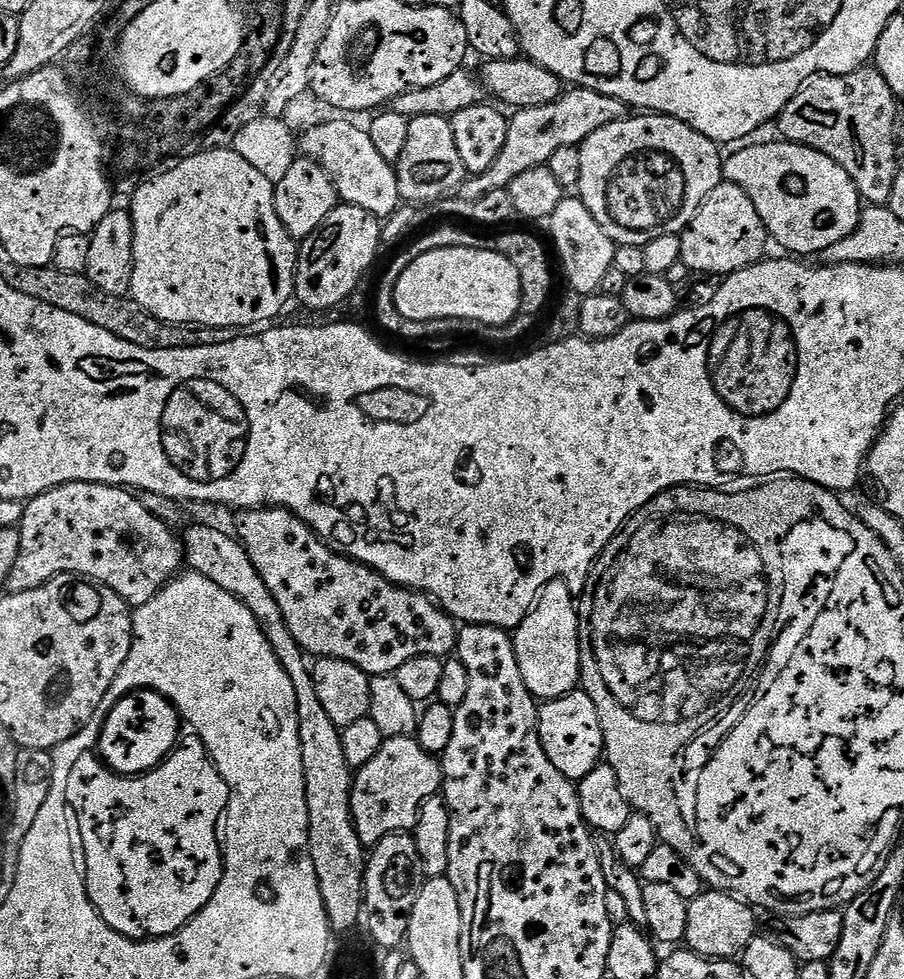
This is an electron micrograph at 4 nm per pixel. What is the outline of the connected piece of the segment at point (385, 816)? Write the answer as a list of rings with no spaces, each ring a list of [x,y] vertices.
[[[415,735],[387,737],[382,750],[354,776],[352,821],[360,843],[371,846],[395,832],[412,832],[420,817],[420,807],[441,791],[443,783],[441,761],[426,751]]]

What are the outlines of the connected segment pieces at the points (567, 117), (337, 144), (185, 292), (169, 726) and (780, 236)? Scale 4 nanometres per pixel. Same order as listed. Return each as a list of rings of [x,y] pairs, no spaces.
[[[573,87],[565,91],[550,106],[534,106],[522,108],[511,113],[506,130],[506,146],[502,146],[502,154],[494,158],[494,166],[490,170],[475,173],[465,179],[462,193],[473,202],[490,194],[495,188],[507,188],[508,183],[518,174],[531,168],[547,165],[550,154],[554,150],[562,150],[562,146],[579,146],[583,144],[594,130],[602,130],[602,126],[610,126],[614,122],[625,119],[630,109],[618,98],[610,98],[610,94],[598,94],[598,90]]]
[[[349,121],[327,122],[303,133],[302,152],[307,159],[317,160],[323,166],[343,203],[362,206],[362,210],[378,218],[394,216],[401,207],[395,167],[378,154],[374,142],[370,142],[370,134],[350,126]]]
[[[231,147],[197,151],[193,156],[185,155],[168,166],[173,168],[165,167],[163,169],[165,172],[161,176],[138,185],[136,193],[132,196],[130,215],[134,226],[134,262],[132,263],[131,299],[135,300],[138,306],[145,308],[154,318],[171,324],[234,326],[237,330],[251,329],[248,328],[251,324],[267,325],[275,321],[272,319],[287,306],[288,299],[290,301],[293,299],[296,290],[296,257],[298,255],[297,241],[292,239],[292,235],[288,233],[286,226],[282,226],[278,218],[278,210],[274,206],[276,190],[273,181],[258,174],[258,170],[254,170],[254,166],[250,166],[250,162],[246,162],[246,158],[232,151]]]
[[[132,684],[128,692],[120,692],[112,701],[100,720],[94,746],[118,772],[142,772],[154,764],[162,770],[174,758],[170,744],[174,740],[176,720],[172,710],[156,698],[156,692],[156,684]]]
[[[791,142],[762,146],[748,144],[737,147],[736,150],[732,157],[724,160],[723,179],[729,184],[742,186],[742,190],[750,194],[750,202],[754,202],[754,210],[758,210],[758,218],[762,218],[769,237],[775,243],[777,240],[788,251],[785,253],[795,254],[800,258],[812,258],[822,250],[834,246],[834,242],[842,242],[842,238],[854,234],[860,221],[862,197],[850,174],[846,174],[846,170],[842,170],[842,166],[834,162],[834,158]]]

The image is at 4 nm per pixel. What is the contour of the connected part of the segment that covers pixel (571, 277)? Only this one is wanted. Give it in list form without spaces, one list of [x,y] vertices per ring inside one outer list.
[[[565,198],[554,210],[550,221],[552,240],[556,243],[556,252],[560,255],[560,264],[564,267],[564,276],[568,279],[567,287],[571,291],[586,297],[599,292],[606,270],[614,266],[614,254],[618,245],[609,238],[606,230],[594,222],[594,214],[578,198]]]

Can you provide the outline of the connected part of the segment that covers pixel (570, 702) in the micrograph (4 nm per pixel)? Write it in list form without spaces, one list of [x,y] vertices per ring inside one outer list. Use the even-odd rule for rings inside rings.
[[[583,690],[568,692],[557,700],[545,700],[539,705],[540,741],[546,758],[554,762],[554,770],[567,780],[579,782],[605,759],[602,722],[594,702]]]

